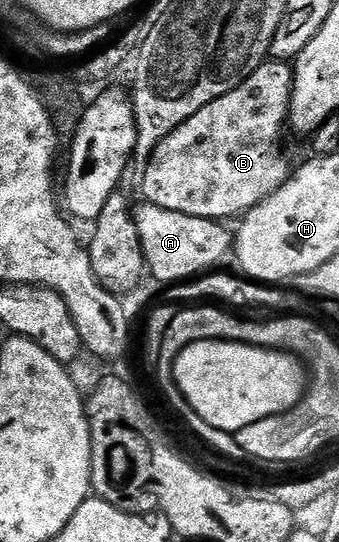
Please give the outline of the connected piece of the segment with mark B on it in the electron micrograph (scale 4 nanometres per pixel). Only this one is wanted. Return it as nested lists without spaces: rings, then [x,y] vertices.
[[[269,59],[258,67],[258,71],[254,71],[254,75],[250,75],[250,79],[246,79],[241,85],[234,87],[234,91],[222,95],[222,99],[214,99],[214,103],[206,103],[206,107],[202,107],[202,111],[198,111],[198,115],[190,115],[190,119],[186,119],[186,123],[182,123],[174,132],[170,135],[166,135],[166,139],[162,139],[162,143],[158,143],[154,155],[148,160],[147,165],[143,168],[143,200],[147,202],[147,204],[157,205],[166,211],[178,211],[182,215],[190,215],[191,217],[201,217],[202,219],[223,222],[225,219],[228,219],[224,217],[237,216],[236,218],[239,218],[241,215],[248,213],[254,206],[262,203],[274,191],[278,191],[278,187],[282,187],[290,176],[288,161],[284,158],[283,151],[280,150],[280,140],[284,137],[284,125],[286,129],[292,111],[293,72],[293,66],[289,64],[289,62]]]

